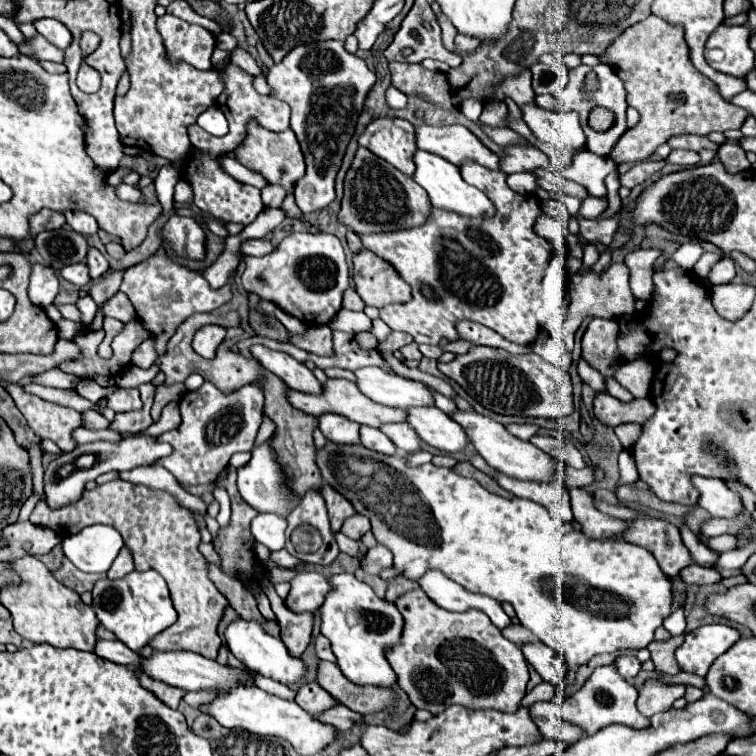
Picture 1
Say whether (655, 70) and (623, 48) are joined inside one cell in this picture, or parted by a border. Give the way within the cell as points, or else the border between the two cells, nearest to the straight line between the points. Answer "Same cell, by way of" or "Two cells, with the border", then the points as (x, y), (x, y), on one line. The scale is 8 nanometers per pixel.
Same cell, by way of (638, 57)

